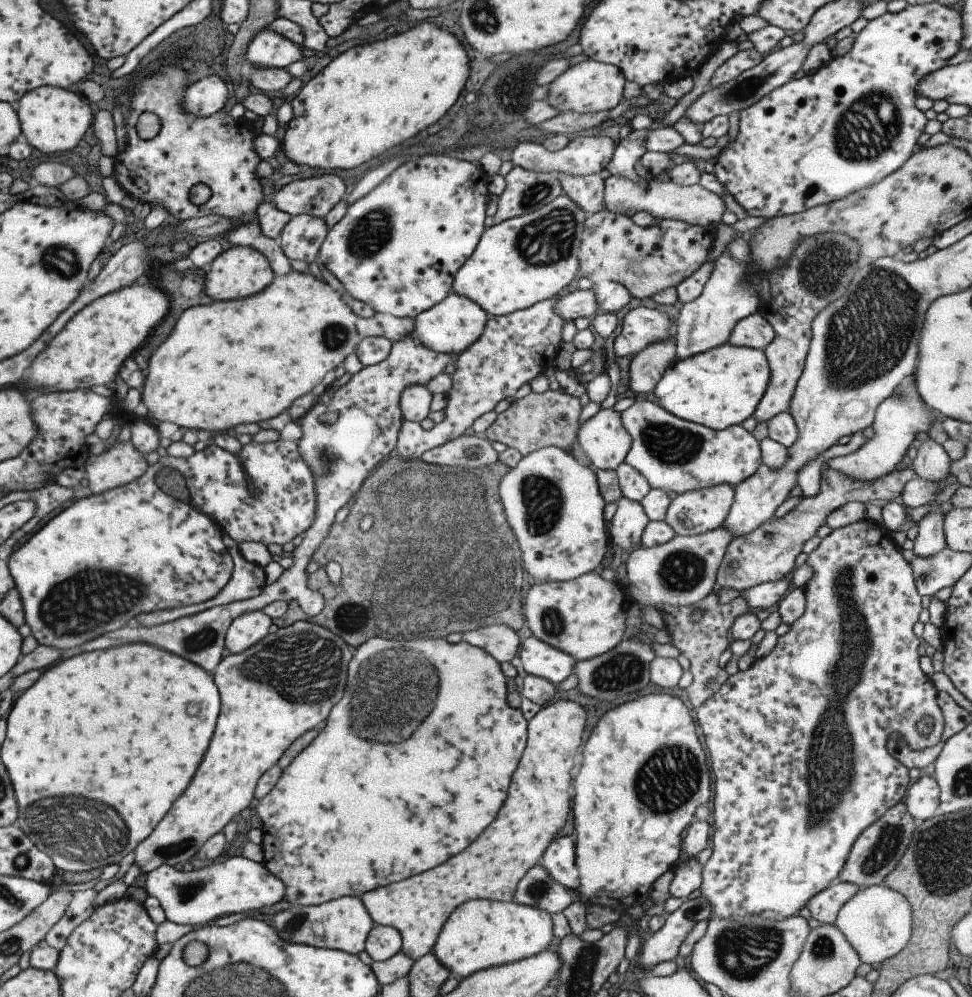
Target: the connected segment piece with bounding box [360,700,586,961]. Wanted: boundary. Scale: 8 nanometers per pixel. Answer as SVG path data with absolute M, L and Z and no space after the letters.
M558 700L541 707L527 721L525 748L515 772L511 775L507 796L491 824L465 850L461 850L447 862L395 883L367 891L360 896L365 910L369 912L369 918L375 925L391 926L399 932L402 944L400 952L403 952L405 956L409 956L414 961L431 952L437 935L449 914L466 900L485 899L505 902L513 900L517 882L523 878L529 868L540 862L545 848L551 844L567 820L571 800L569 790L572 782L569 770L573 768L575 754L581 746L581 732L583 732L585 719L583 706L571 700Z

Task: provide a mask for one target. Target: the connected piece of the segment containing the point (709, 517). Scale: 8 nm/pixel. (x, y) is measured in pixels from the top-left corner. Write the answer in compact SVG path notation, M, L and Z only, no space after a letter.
M729 484L683 492L670 501L664 521L679 536L721 527L733 502L733 495L734 488Z

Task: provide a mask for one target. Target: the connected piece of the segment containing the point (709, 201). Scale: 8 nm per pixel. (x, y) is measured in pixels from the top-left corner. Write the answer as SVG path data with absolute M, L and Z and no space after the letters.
M609 176L604 180L603 204L609 212L647 212L653 218L673 219L683 221L690 225L712 227L721 223L721 216L727 209L724 200L721 200L715 193L701 187L700 185L677 186L673 181L659 182L652 178L645 182L633 184L625 178Z

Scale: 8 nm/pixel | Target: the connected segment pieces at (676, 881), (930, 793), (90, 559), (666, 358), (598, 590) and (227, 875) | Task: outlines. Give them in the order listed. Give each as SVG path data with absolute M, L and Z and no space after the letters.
M679 852L678 862L672 870L673 878L668 884L668 894L684 900L700 887L702 866L697 862L697 858L681 860L681 856L683 854Z
M921 774L905 794L905 806L912 818L925 820L935 815L939 804L939 787L933 777Z
M278 439L275 442L257 443L249 441L241 446L238 454L232 454L217 447L214 444L206 445L203 450L194 451L188 457L160 456L145 472L123 486L117 486L101 492L91 494L69 504L52 519L47 520L37 532L33 533L24 544L21 544L15 552L11 553L7 560L9 574L13 578L15 588L21 600L25 624L30 628L30 634L39 645L45 645L61 650L81 646L89 642L91 638L105 634L109 630L115 630L129 622L139 612L153 612L154 610L172 609L185 605L194 605L213 598L221 592L221 588L227 584L232 572L232 560L225 550L224 537L231 537L236 543L255 541L261 544L285 544L301 535L307 530L315 516L315 488L313 488L313 475L301 456L297 443L293 440Z
M673 336L647 344L629 364L629 390L637 397L653 392L663 372L676 360Z
M600 569L563 582L535 582L525 594L522 611L523 619L527 622L532 636L566 652L571 658L575 658L575 661L591 659L617 646L625 630L625 618L627 618L625 608L628 599L616 580L604 580L599 573Z
M243 856L229 857L225 862L213 862L189 872L161 864L146 873L144 889L148 896L159 902L168 921L192 927L207 925L219 916L271 906L283 899L285 894L285 886L277 876L273 876L262 863L251 862Z

